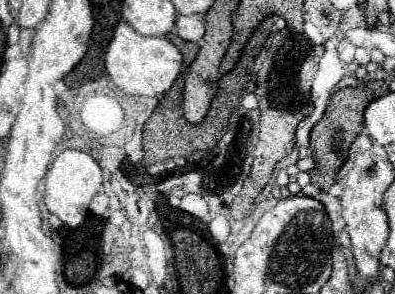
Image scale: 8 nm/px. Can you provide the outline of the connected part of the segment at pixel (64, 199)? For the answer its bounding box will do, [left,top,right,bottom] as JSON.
[43,148,101,228]

